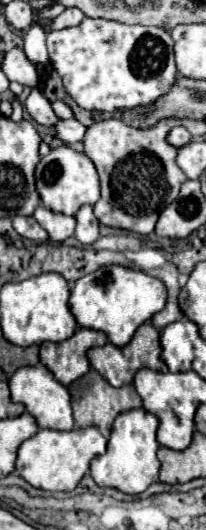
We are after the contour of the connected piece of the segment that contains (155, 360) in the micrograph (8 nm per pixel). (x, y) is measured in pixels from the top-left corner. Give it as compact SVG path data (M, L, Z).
M144 323L144 325L140 325L140 329L136 331L136 335L132 337L132 341L130 341L126 347L116 347L116 345L112 345L112 343L106 343L104 347L92 347L92 349L88 351L88 359L90 359L90 365L92 365L112 387L122 387L122 385L132 383L136 371L142 369L142 367L148 367L148 369L166 373L168 367L166 367L166 363L162 361L160 353L162 353L160 333L156 331L154 325Z

